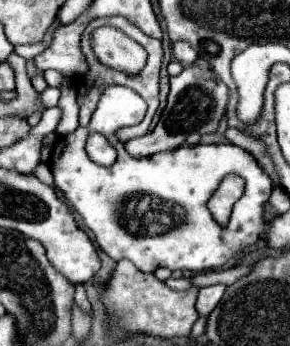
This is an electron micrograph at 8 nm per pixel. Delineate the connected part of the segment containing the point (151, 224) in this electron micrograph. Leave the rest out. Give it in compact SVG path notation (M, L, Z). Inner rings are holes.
M110 85L104 89L90 123L70 135L58 137L54 143L50 159L54 183L82 215L100 249L114 261L132 261L144 273L154 273L158 267L202 273L226 265L236 253L256 245L266 231L264 205L272 193L272 181L258 167L256 159L230 143L194 146L184 143L174 151L134 159L124 151L124 143L116 141L114 133L140 123L145 114L146 103L138 93L122 85ZM90 133L104 135L116 149L118 159L114 165L102 167L90 161L84 149ZM226 175L242 177L246 191L236 201L230 221L222 227L206 203Z

